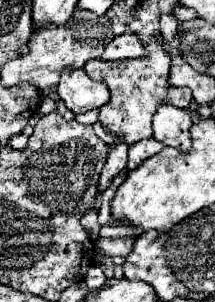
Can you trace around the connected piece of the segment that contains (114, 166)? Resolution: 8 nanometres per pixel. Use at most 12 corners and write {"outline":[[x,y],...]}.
{"outline":[[114,142],[100,172],[98,192],[110,188],[114,176],[126,168],[128,144]]}

